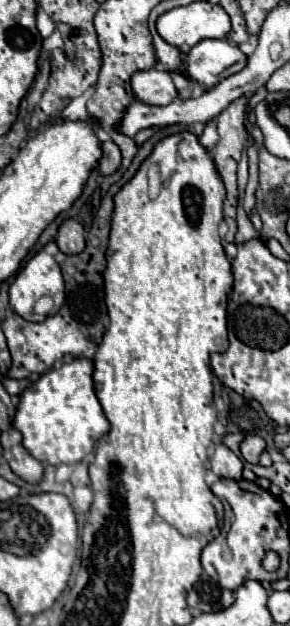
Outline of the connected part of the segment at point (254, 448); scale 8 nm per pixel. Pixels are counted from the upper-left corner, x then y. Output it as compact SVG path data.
M246 436L246 440L240 446L240 452L242 452L246 462L258 464L260 454L264 452L264 438L260 438L260 436Z

